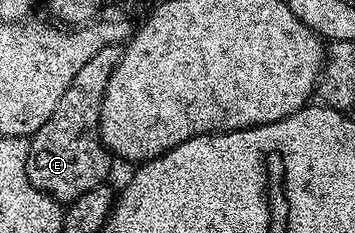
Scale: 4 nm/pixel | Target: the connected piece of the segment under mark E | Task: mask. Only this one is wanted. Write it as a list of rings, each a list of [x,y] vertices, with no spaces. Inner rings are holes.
[[[117,44],[105,46],[98,54],[93,54],[77,78],[61,94],[61,102],[57,102],[57,110],[30,137],[31,149],[27,155],[27,173],[39,190],[46,196],[52,196],[60,204],[66,206],[71,201],[81,198],[85,190],[93,190],[99,184],[108,183],[107,175],[111,172],[113,157],[103,146],[103,139],[99,133],[99,119],[101,118],[101,104],[105,98],[105,86],[109,86],[109,78],[123,57],[123,48]]]

